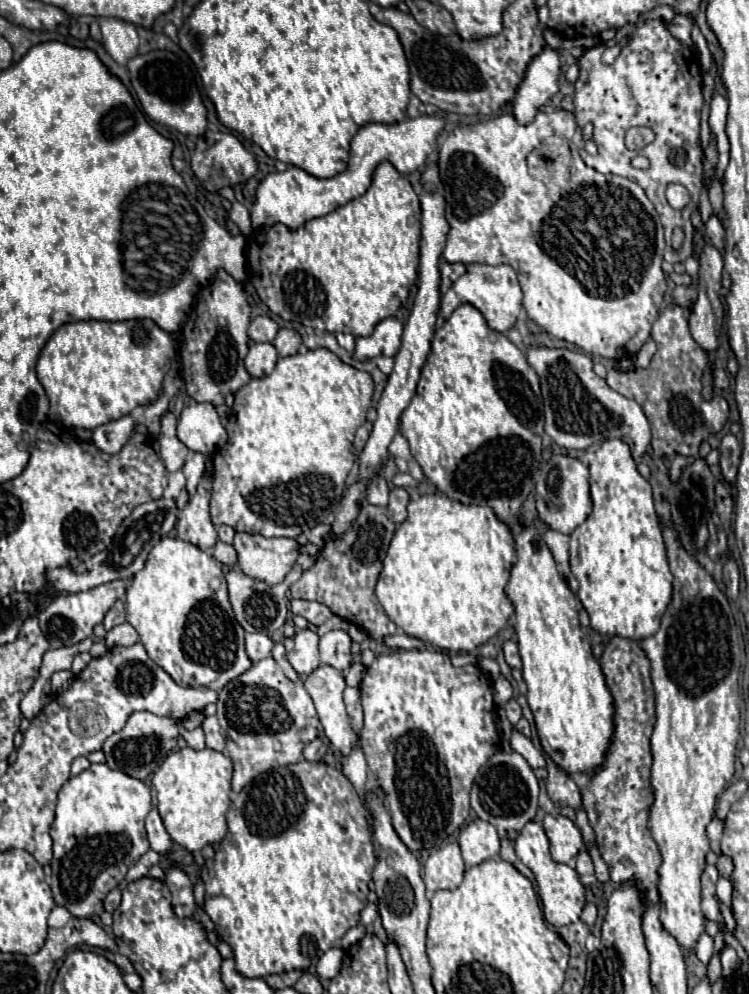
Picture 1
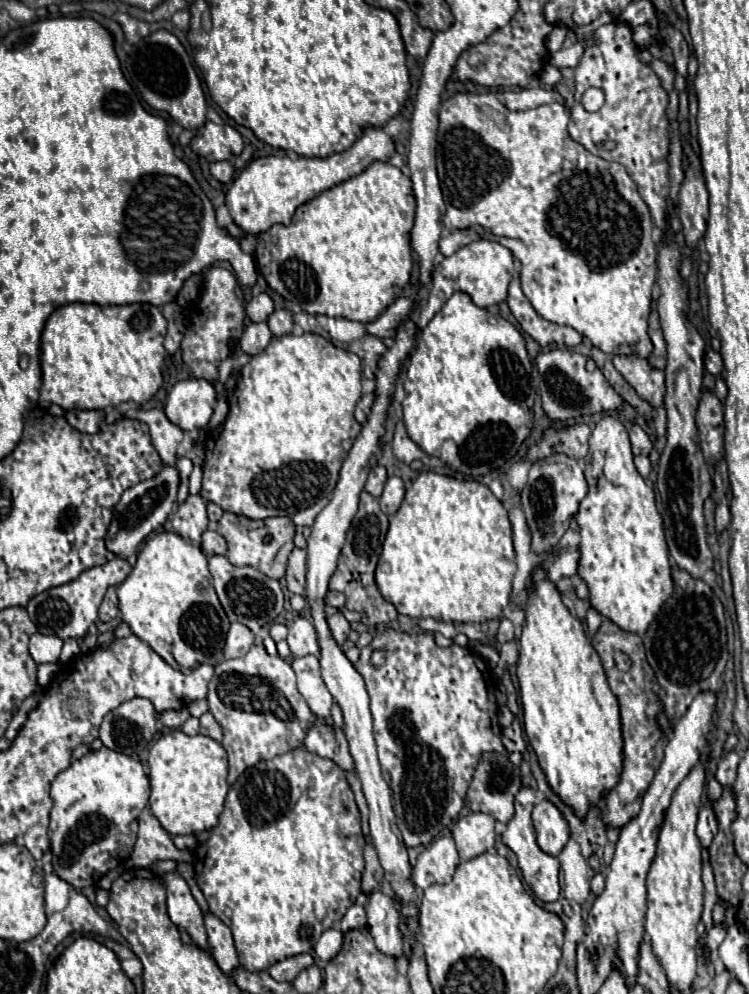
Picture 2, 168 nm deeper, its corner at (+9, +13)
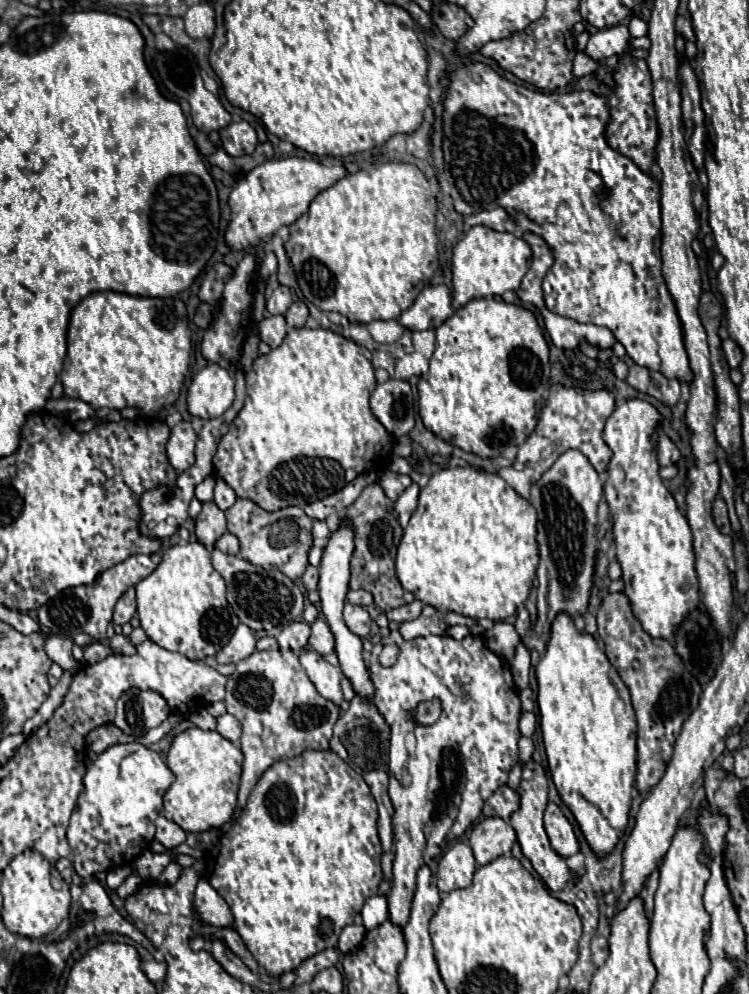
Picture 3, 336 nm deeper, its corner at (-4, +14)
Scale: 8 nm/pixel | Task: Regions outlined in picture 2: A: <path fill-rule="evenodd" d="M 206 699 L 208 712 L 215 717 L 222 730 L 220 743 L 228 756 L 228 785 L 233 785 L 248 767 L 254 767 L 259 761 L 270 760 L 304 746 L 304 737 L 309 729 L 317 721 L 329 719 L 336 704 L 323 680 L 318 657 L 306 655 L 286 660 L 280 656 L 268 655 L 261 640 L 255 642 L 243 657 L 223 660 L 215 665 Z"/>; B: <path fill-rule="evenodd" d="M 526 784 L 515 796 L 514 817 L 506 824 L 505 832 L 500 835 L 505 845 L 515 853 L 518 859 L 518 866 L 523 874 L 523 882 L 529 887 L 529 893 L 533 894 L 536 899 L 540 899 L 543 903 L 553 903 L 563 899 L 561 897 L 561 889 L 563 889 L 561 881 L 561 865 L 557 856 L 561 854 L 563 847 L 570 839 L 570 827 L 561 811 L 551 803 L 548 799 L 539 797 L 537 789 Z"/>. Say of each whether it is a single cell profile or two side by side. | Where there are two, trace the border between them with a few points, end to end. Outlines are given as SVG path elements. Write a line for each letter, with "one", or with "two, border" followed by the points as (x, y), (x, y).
A: two, border (291, 659), (289, 664), (295, 676), (297, 690), (317, 720)
B: two, border (539, 798), (531, 811), (535, 842), (543, 851), (556, 856)

